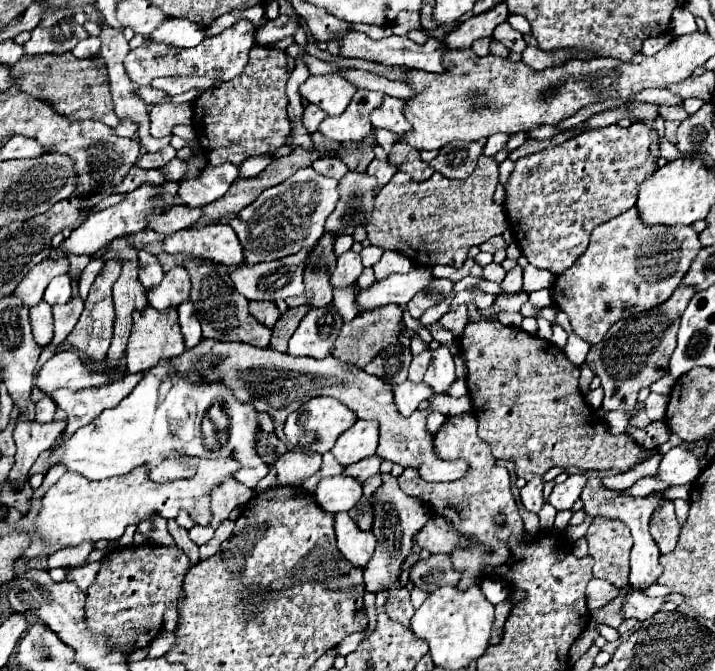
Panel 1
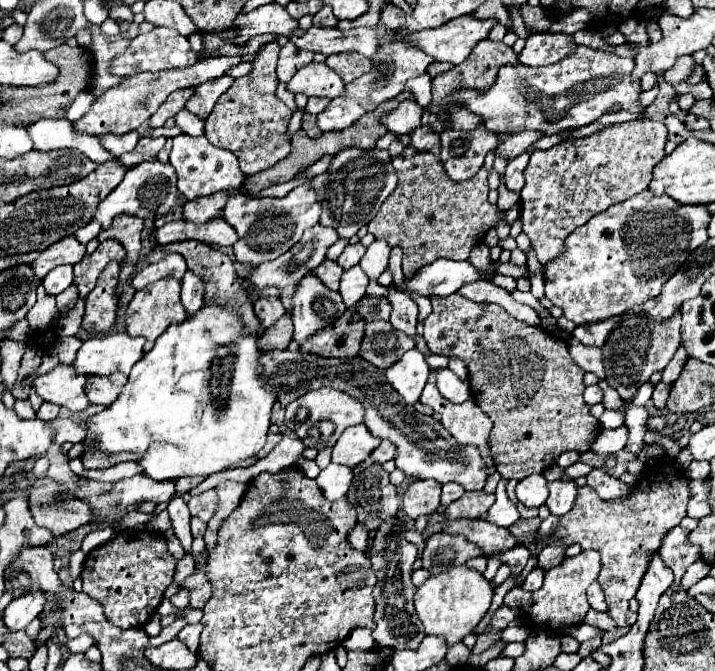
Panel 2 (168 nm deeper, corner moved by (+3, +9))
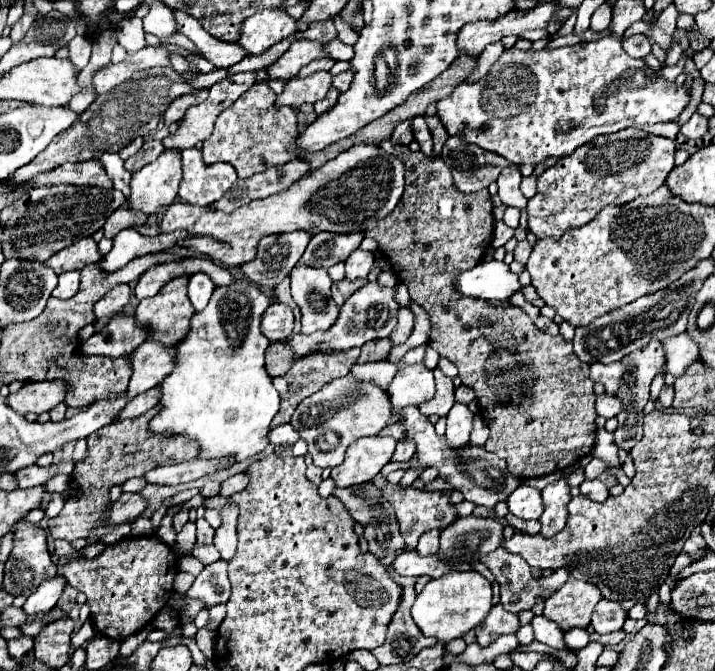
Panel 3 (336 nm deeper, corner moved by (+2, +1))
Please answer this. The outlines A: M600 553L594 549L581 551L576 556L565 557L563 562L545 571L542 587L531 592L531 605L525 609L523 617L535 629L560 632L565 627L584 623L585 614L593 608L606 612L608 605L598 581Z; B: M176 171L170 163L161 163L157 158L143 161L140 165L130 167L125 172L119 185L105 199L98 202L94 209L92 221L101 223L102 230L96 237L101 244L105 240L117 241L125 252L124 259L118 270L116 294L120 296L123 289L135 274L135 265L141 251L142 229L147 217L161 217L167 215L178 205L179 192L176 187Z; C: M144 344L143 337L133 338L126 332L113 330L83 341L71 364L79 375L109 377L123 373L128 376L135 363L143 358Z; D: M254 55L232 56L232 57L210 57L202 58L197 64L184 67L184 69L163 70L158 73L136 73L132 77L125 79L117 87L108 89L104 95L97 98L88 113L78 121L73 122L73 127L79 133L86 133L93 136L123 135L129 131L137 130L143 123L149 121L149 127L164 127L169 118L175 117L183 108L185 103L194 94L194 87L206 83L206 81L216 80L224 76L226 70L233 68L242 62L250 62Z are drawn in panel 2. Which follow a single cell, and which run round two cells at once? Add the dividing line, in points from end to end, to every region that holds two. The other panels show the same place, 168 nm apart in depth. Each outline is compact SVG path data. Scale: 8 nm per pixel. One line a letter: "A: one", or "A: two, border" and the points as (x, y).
A: two, border (597, 580), (589, 586), (586, 592), (590, 607)
B: two, border (142, 220), (136, 216), (119, 215), (109, 228), (102, 230)
C: one
D: two, border (192, 88), (185, 87), (174, 91), (148, 117), (148, 120)

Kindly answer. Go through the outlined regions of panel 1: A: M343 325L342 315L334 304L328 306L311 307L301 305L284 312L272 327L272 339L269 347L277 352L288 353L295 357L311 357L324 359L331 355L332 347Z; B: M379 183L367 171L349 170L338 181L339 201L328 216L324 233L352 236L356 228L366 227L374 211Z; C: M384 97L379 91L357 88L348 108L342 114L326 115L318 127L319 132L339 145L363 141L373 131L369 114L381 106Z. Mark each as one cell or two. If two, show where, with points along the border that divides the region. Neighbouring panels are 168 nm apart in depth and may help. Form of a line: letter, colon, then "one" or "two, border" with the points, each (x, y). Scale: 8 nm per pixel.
A: two, border (310, 306), (290, 336), (286, 349), (287, 352)
B: one
C: one

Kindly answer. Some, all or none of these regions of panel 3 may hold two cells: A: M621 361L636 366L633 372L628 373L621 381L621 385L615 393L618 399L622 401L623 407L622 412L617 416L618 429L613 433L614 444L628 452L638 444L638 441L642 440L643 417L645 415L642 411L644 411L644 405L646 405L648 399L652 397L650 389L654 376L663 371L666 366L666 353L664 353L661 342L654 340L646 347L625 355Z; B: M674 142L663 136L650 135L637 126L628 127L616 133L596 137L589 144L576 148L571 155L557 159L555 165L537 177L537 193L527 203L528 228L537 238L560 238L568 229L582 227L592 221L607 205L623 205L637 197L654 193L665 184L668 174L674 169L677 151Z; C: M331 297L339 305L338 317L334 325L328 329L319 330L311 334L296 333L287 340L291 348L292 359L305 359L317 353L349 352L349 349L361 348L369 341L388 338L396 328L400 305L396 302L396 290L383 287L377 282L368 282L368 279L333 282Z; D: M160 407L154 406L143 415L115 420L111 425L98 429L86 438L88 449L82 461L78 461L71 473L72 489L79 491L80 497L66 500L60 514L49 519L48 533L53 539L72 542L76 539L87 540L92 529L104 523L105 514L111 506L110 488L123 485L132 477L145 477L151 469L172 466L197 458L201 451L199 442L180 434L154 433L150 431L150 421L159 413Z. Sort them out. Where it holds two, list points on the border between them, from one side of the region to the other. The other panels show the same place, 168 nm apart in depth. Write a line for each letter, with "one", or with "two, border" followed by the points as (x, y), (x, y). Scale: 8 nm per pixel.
A: one
B: one
C: two, border (368, 283), (364, 284), (339, 306)
D: one

